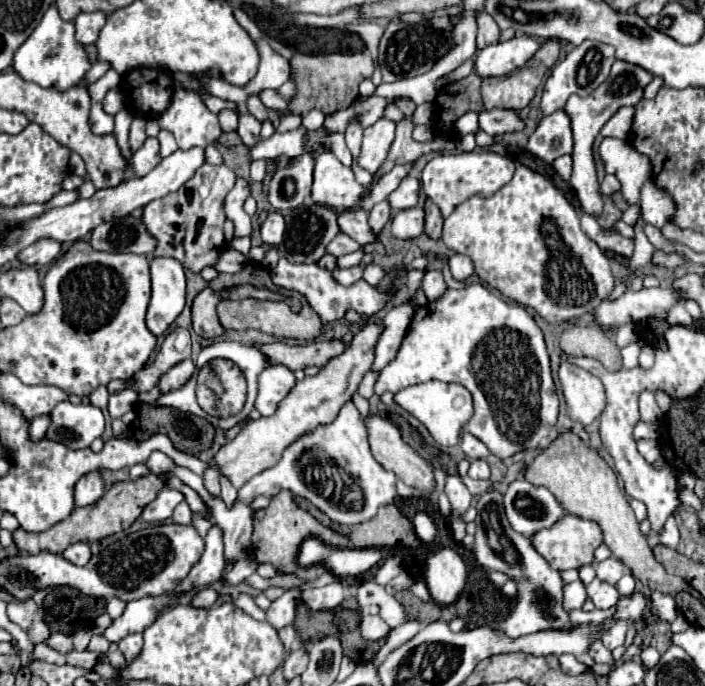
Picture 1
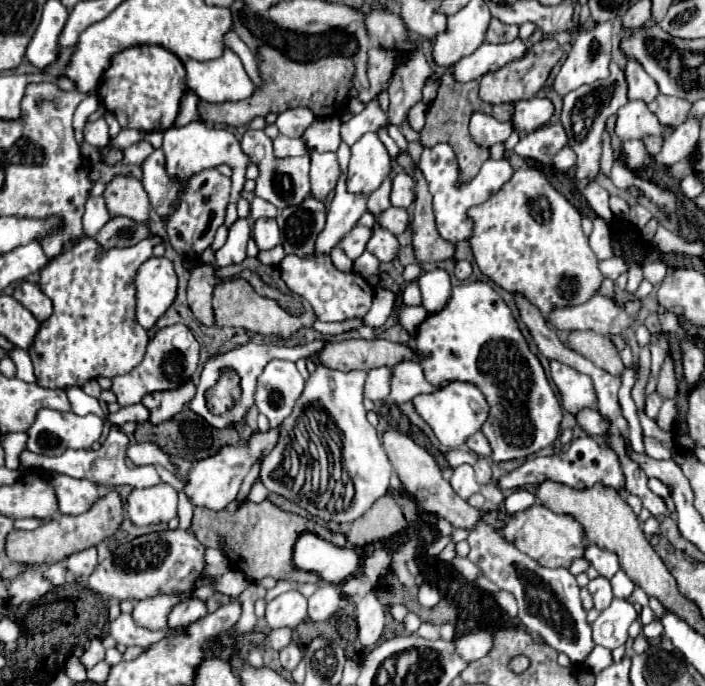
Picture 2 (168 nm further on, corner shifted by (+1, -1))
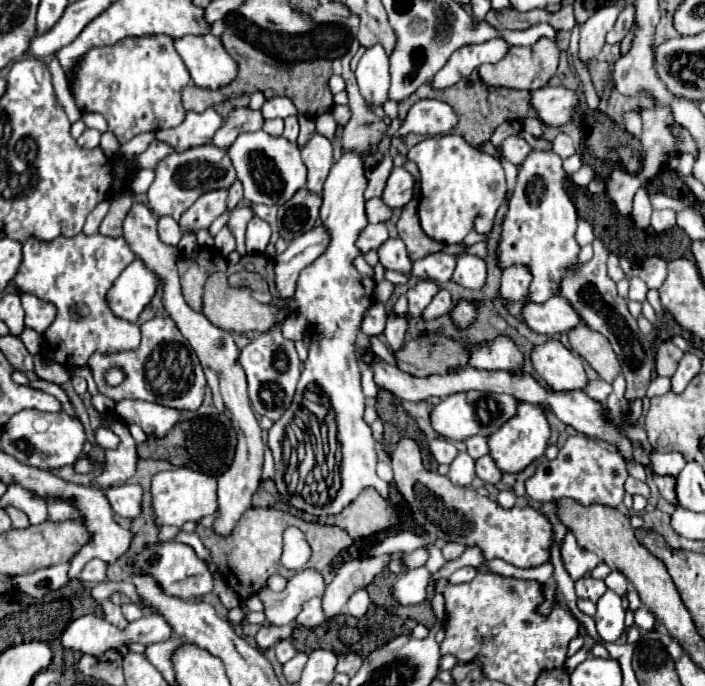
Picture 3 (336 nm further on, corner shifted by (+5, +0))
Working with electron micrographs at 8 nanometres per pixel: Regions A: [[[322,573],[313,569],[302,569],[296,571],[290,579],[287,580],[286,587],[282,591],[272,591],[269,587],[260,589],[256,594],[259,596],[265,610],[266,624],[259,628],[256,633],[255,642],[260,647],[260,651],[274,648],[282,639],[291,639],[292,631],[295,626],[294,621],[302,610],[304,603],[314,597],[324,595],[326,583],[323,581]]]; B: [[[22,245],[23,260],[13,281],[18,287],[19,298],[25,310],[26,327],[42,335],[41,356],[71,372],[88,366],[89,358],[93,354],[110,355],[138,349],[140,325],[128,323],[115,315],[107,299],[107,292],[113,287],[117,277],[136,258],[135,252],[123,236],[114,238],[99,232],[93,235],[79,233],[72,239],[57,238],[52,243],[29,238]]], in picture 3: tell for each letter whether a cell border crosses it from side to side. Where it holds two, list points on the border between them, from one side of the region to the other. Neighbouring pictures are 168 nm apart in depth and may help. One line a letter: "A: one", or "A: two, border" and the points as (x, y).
A: two, border (266, 623), (278, 625), (293, 624)
B: two, border (19, 293), (24, 291), (35, 294), (47, 300), (55, 307), (55, 316), (42, 334)

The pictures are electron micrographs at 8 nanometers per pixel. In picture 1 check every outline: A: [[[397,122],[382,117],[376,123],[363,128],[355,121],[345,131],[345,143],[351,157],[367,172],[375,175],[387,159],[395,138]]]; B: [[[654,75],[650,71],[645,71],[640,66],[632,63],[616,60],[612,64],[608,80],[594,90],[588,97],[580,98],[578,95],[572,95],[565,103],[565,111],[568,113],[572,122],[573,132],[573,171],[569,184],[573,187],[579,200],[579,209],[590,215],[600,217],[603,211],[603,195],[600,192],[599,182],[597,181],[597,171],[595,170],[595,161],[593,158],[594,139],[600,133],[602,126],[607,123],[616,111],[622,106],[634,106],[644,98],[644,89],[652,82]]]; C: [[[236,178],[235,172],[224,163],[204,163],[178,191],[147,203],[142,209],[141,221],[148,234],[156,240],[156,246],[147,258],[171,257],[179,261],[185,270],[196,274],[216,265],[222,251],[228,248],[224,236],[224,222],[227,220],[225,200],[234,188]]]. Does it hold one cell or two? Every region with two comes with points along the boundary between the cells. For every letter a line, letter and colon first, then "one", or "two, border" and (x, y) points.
A: two, border (363, 128), (362, 137), (359, 140), (357, 160)
B: one
C: one

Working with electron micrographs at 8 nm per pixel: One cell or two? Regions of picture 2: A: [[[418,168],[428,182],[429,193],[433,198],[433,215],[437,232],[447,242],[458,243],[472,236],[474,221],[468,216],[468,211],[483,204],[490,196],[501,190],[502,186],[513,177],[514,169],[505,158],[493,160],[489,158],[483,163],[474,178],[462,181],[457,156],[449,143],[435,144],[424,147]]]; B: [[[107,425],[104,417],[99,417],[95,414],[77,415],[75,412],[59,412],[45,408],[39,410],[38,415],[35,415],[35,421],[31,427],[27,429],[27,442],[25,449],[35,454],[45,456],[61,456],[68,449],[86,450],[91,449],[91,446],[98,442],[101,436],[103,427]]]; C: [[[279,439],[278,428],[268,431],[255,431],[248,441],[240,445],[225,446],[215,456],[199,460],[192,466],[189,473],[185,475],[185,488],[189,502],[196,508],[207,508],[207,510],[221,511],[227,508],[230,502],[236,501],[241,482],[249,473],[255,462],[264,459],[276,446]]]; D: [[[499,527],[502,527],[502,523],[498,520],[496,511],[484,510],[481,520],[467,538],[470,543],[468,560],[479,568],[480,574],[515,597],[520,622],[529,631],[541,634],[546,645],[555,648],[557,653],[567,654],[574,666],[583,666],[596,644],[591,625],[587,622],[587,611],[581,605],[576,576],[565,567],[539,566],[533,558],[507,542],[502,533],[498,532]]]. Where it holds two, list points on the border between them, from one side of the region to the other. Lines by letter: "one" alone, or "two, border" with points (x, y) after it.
A: one
B: one
C: one
D: one

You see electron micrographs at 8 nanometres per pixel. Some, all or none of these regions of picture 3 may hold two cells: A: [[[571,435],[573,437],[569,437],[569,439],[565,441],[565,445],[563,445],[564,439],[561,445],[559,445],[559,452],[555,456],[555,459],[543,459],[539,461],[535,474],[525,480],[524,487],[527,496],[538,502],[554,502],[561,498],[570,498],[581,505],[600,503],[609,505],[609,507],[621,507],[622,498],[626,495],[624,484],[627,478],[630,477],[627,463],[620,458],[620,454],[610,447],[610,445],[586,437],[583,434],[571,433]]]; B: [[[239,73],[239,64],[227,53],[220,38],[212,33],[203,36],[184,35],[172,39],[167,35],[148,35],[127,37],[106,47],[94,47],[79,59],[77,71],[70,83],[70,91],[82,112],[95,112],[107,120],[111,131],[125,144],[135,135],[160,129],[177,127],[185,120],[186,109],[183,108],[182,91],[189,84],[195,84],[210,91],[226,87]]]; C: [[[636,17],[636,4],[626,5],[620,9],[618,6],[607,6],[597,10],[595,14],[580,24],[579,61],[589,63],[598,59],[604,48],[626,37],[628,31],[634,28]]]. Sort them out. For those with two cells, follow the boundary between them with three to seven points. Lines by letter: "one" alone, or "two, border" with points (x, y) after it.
A: one
B: two, border (174, 39), (174, 49), (185, 65), (192, 83)
C: two, border (621, 9), (616, 16), (613, 26), (605, 35), (605, 43), (607, 45)

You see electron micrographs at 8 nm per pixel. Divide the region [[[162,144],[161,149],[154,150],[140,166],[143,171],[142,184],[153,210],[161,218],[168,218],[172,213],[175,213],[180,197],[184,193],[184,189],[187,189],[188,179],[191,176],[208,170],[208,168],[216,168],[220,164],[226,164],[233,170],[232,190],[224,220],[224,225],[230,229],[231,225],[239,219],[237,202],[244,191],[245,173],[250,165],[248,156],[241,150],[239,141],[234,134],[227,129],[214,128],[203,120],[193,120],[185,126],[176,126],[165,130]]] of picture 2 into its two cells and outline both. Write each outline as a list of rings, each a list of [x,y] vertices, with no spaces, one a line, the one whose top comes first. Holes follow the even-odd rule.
[[[193,120],[185,126],[176,126],[165,130],[162,144],[161,149],[166,157],[167,172],[176,179],[188,180],[191,176],[199,174],[203,170],[208,170],[208,168],[216,168],[220,164],[226,164],[232,168],[232,190],[224,220],[224,225],[227,229],[230,229],[231,225],[239,219],[239,216],[237,216],[237,202],[239,202],[241,193],[244,191],[245,173],[250,165],[248,156],[241,150],[239,141],[234,134],[227,129],[214,128],[203,120]]]
[[[162,149],[154,150],[140,167],[143,171],[142,184],[150,206],[161,218],[168,218],[175,213],[180,197],[187,189],[188,180],[176,179],[168,174]]]

